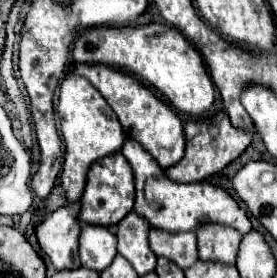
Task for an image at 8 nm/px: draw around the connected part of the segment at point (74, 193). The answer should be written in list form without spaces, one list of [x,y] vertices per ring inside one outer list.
[[[68,72],[66,78],[62,80],[60,96],[58,96],[58,116],[60,116],[60,130],[66,144],[64,168],[60,180],[68,202],[78,202],[86,184],[86,172],[90,164],[96,162],[98,158],[118,152],[126,140],[126,134],[114,110],[104,100],[104,96],[86,78],[76,76],[74,72]]]

